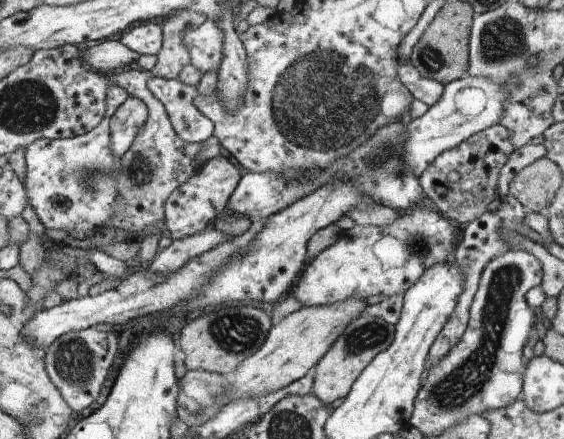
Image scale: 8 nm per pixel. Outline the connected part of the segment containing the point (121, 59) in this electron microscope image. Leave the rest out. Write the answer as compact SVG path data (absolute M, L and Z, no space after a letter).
M113 39L81 50L81 61L89 68L101 73L113 71L113 69L133 67L139 59L139 53L129 49L124 42Z

